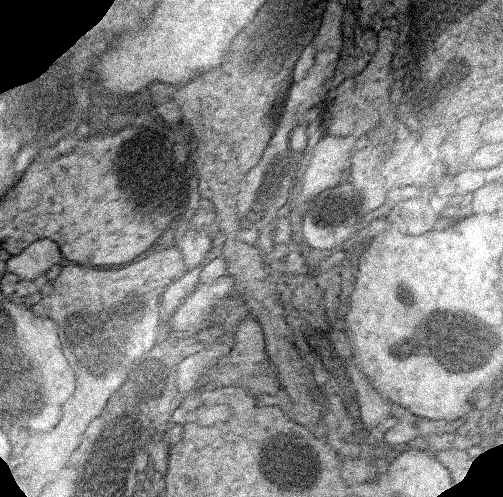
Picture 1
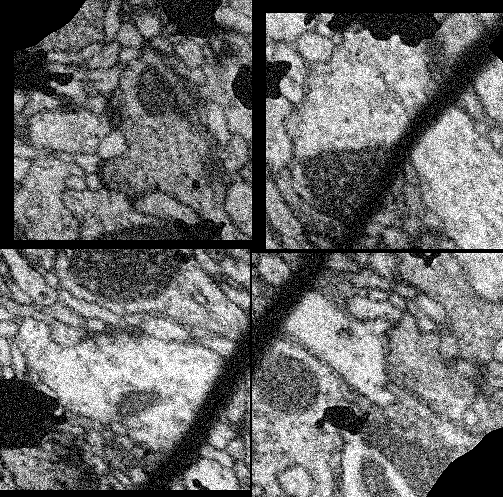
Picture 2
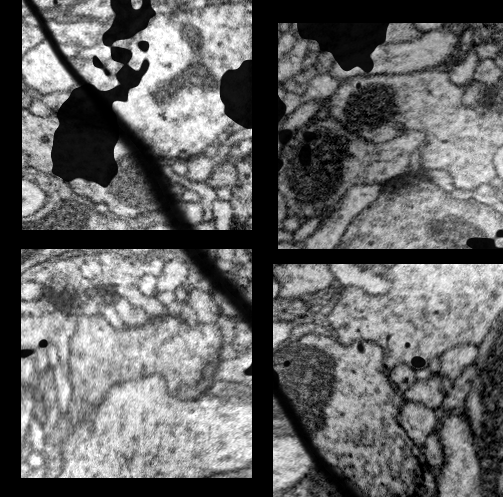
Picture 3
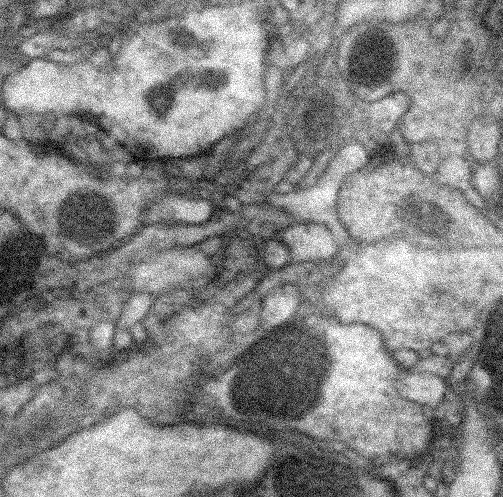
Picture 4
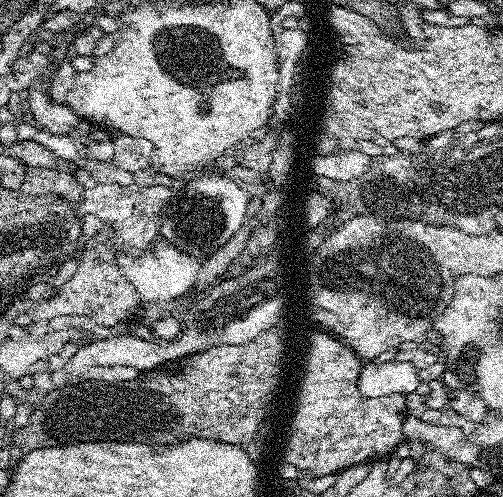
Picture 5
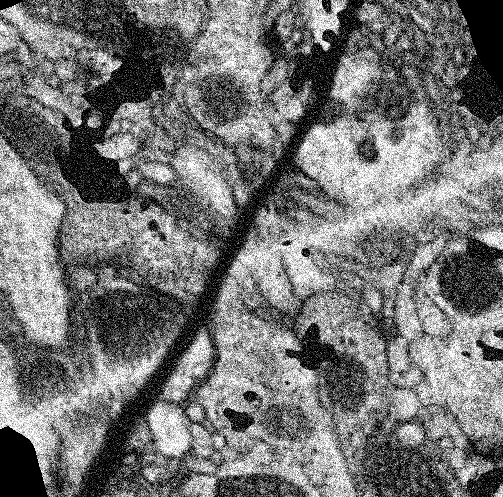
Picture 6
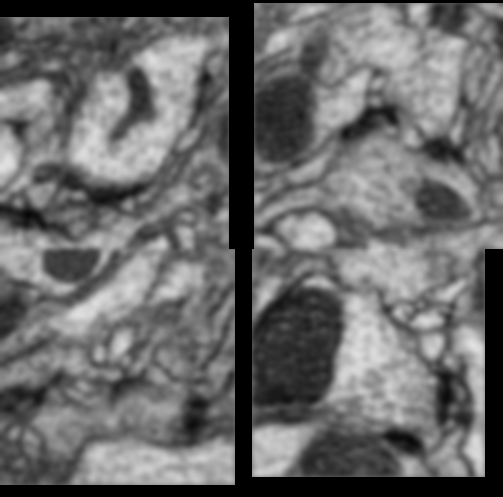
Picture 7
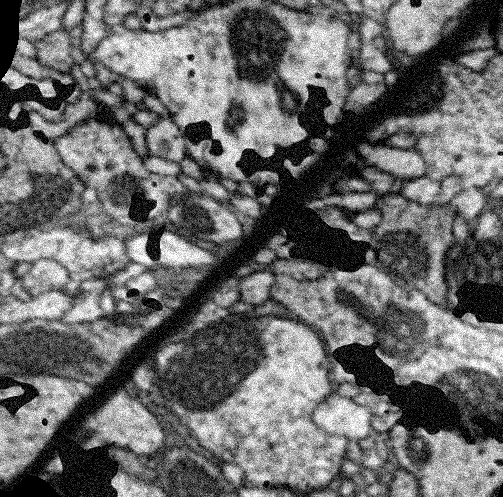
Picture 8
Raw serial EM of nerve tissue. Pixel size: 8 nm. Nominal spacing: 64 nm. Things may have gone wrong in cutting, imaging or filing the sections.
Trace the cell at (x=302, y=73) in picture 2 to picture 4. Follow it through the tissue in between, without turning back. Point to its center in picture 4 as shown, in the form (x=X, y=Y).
(x=435, y=365)

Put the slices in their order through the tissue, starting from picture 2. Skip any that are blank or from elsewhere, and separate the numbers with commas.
2, 7, 3, 4, 6, 8, 1, 5

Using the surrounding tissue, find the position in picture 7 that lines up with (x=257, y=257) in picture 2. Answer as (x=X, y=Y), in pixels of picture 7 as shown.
(x=271, y=235)

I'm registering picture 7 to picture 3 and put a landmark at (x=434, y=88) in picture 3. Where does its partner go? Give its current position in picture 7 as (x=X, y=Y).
(x=374, y=14)

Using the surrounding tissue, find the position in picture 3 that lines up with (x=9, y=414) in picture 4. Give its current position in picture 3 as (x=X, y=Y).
(x=60, y=345)

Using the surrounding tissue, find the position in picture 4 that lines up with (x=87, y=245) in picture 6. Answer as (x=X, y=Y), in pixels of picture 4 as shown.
(x=177, y=396)

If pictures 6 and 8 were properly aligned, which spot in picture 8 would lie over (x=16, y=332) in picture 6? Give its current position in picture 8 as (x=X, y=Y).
(x=141, y=468)

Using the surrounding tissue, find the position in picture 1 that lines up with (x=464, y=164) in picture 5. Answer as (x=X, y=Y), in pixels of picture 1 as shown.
(x=130, y=463)

